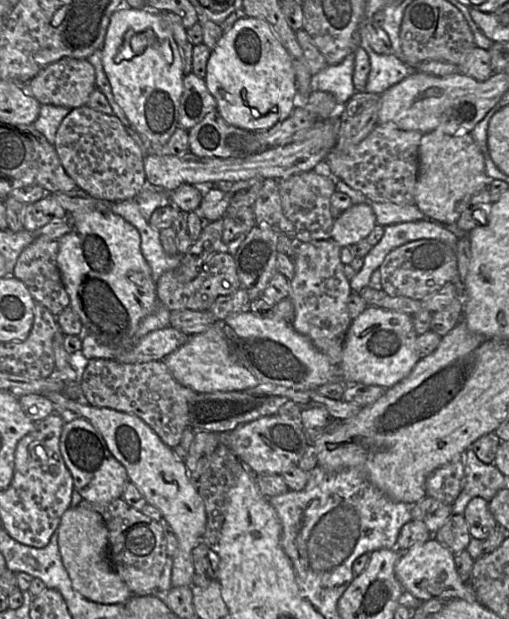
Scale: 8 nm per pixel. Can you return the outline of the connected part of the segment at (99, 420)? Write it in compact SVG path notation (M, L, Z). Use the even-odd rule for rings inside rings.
M58 392L41 394L60 408L70 410L78 417L88 420L101 434L106 446L113 457L125 468L129 481L143 495L147 504L158 508L163 519L168 523L177 538L177 549L172 557L171 585L172 587L193 586L192 578L195 574L191 553L200 541L206 525L206 514L203 501L196 488L196 483L190 478L186 465L181 462L160 437L141 418L124 412L104 407L94 407L86 402L74 401Z

